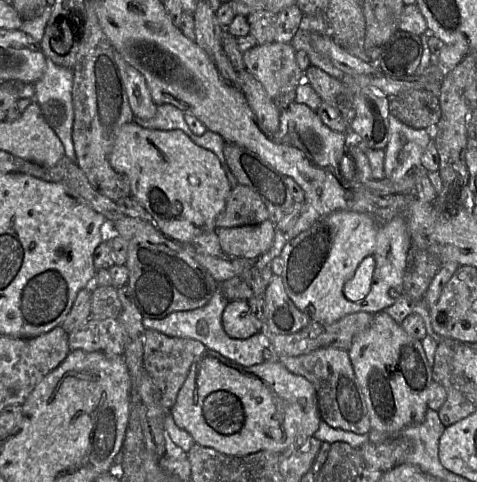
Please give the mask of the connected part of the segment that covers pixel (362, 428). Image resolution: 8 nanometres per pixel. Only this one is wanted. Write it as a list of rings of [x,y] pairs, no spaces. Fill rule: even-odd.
[[[323,347],[300,356],[281,356],[279,361],[293,374],[303,376],[315,388],[321,419],[335,429],[351,431],[358,435],[371,430],[365,399],[356,380],[353,366],[346,350]]]

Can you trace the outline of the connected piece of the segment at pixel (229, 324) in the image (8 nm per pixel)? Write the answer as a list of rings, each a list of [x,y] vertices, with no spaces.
[[[233,300],[224,308],[222,326],[230,338],[246,339],[262,331],[264,323],[251,312],[248,301]]]

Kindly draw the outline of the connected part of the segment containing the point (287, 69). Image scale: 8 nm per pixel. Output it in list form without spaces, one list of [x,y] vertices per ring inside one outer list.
[[[271,42],[257,44],[243,53],[245,69],[264,87],[271,99],[303,82],[304,73],[299,69],[296,50],[290,43]]]

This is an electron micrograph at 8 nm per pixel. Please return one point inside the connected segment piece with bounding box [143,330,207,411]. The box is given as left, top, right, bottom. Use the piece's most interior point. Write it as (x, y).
(168, 360)

